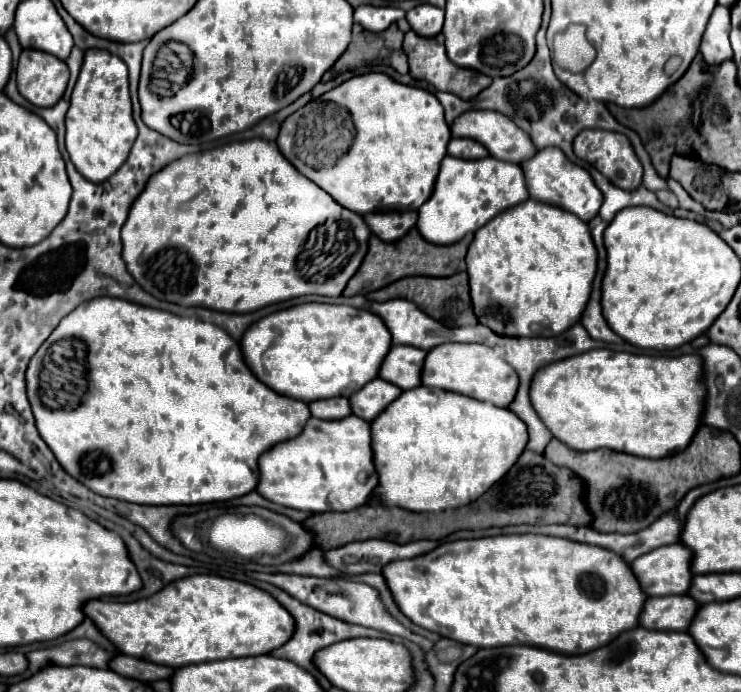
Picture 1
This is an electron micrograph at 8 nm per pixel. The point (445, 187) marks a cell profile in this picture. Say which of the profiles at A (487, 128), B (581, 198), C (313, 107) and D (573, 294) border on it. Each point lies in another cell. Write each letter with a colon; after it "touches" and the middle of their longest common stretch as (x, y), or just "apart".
A: touches (503, 159)
B: touches (524, 180)
C: touches (434, 182)
D: touches (500, 212)

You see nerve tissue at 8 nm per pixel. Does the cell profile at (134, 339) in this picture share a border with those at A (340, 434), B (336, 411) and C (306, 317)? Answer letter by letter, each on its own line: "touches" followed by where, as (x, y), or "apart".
A: touches (272, 446)
B: touches (308, 409)
C: touches (264, 383)

